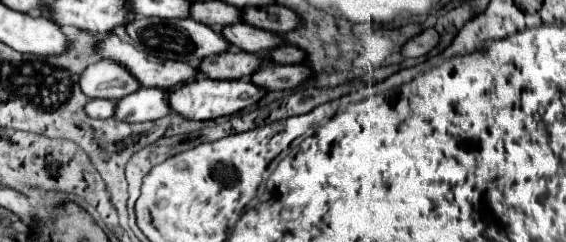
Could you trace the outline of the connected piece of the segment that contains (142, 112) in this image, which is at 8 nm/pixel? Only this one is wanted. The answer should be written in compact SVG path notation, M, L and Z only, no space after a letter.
M140 87L134 93L120 97L116 101L114 119L128 121L128 123L142 123L142 121L154 121L170 111L166 91L162 89L148 89Z

